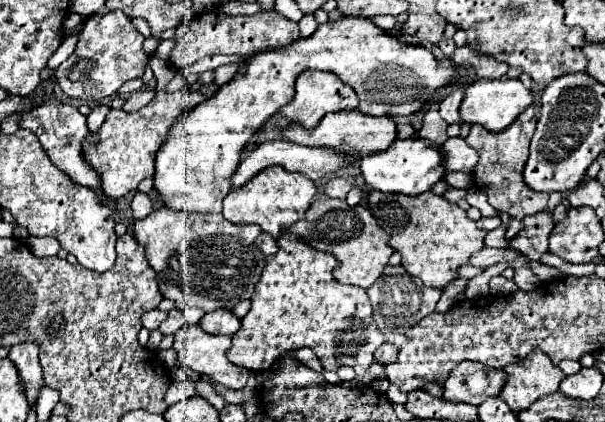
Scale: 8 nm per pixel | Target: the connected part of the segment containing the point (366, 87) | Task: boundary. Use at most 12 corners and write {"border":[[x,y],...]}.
{"border":[[364,17],[248,57],[156,153],[154,189],[220,213],[240,151],[306,69],[366,115],[410,115],[458,75]]}

